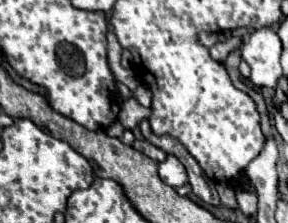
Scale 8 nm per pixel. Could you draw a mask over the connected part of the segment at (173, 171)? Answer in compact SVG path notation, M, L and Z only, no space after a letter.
M167 156L167 160L159 164L159 178L171 188L179 188L189 182L185 166L175 156Z

